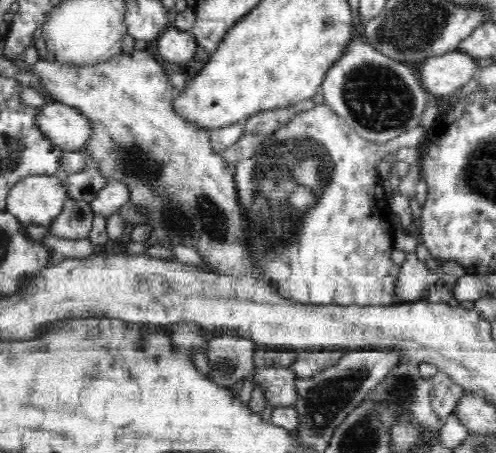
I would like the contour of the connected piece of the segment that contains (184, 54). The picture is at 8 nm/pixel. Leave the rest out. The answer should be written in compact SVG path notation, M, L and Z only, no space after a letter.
M169 27L156 38L152 51L160 61L184 66L193 60L198 45L191 31Z

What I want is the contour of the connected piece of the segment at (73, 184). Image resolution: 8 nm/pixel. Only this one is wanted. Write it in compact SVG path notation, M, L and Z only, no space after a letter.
M80 170L69 174L67 177L67 195L76 201L86 202L90 205L98 195L98 192L106 186L104 175L97 170Z

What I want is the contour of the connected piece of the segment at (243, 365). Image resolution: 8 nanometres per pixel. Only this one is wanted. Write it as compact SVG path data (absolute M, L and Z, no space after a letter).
M226 334L211 337L206 348L210 366L208 379L227 389L244 380L255 368L255 344L255 341L242 336Z

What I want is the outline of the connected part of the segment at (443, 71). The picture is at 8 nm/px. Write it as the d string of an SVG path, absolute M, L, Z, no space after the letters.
M460 51L436 56L414 66L424 89L437 98L456 94L472 80L477 68L477 60Z

